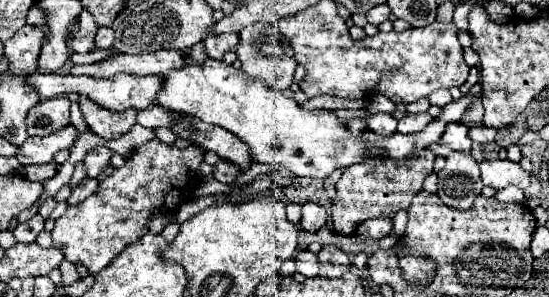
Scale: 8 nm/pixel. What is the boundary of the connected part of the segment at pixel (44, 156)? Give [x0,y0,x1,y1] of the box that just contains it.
[16,125,76,167]

